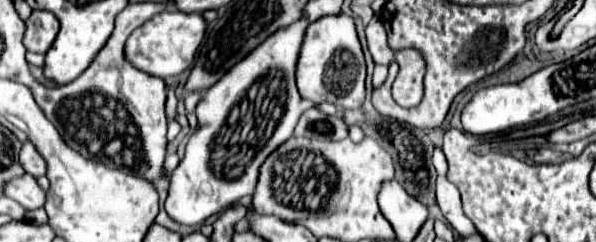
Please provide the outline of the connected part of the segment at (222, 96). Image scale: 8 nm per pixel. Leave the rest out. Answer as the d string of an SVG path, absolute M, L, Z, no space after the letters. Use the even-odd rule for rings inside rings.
M302 16L290 26L276 30L244 60L234 64L234 68L230 68L212 88L208 88L204 98L198 102L198 128L190 136L186 144L186 154L180 160L178 168L170 174L166 212L174 222L182 226L198 226L210 216L220 214L236 200L252 194L264 160L292 136L292 128L296 126L302 112L314 106L314 102L304 100L296 88L296 62L300 56L302 36L308 24L310 22ZM270 70L280 70L284 74L288 102L278 108L278 114L272 114L272 118L260 118L262 122L252 126L252 130L260 134L242 134L242 126L230 126L228 116L232 108L240 102L240 98L248 92L248 88L254 84L254 80L268 74Z

